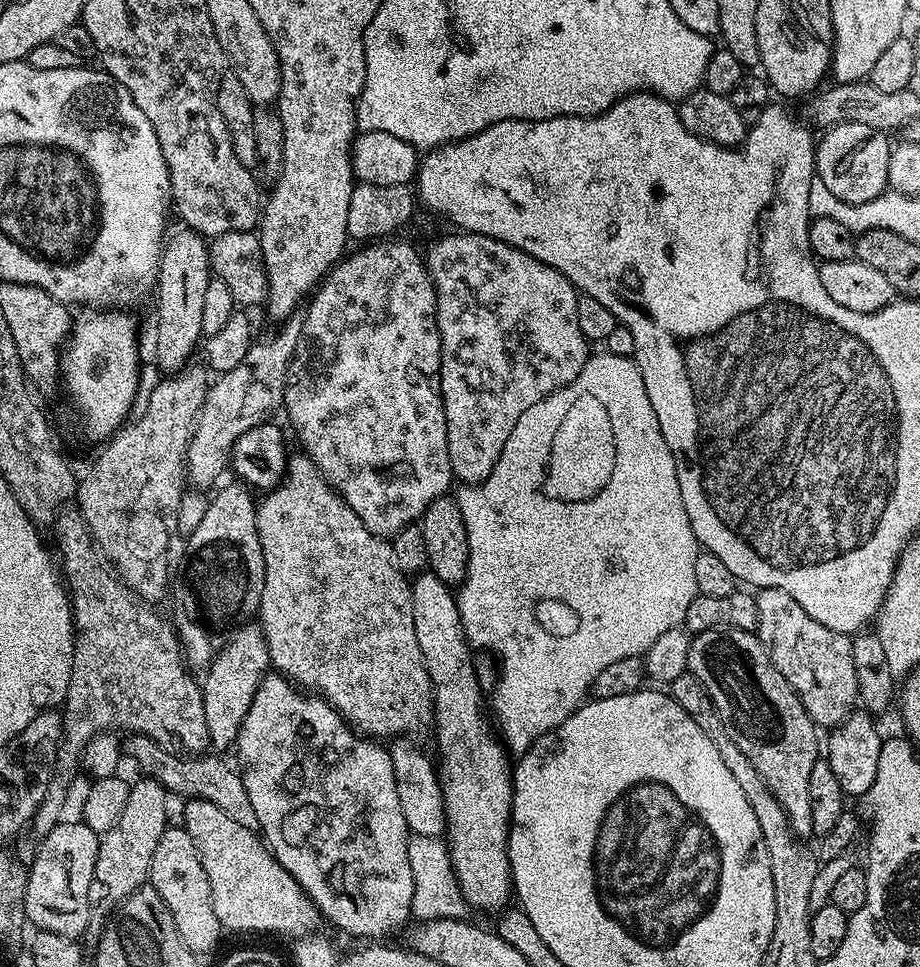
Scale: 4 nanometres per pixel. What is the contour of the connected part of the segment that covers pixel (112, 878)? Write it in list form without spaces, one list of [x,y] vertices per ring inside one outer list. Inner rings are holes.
[[[147,778],[131,781],[130,799],[118,818],[118,826],[100,836],[100,849],[96,859],[95,883],[104,891],[108,900],[122,902],[130,894],[145,887],[152,875],[154,850],[158,850],[158,838],[162,838],[165,828],[169,827],[168,799],[170,793],[157,780]]]

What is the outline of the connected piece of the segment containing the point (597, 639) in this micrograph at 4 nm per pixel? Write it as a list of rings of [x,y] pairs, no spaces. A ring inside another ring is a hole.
[[[600,350],[597,356],[596,353],[589,355],[586,366],[582,366],[582,374],[578,374],[578,378],[574,378],[574,382],[570,382],[565,388],[559,388],[557,392],[550,394],[542,402],[534,402],[534,406],[530,406],[530,410],[526,410],[526,414],[522,414],[522,418],[518,418],[518,422],[514,422],[514,430],[510,430],[510,438],[506,438],[506,446],[502,450],[494,470],[490,470],[486,479],[480,484],[466,484],[457,487],[454,499],[456,505],[462,510],[462,522],[468,543],[468,569],[456,592],[456,606],[462,622],[462,630],[473,649],[485,648],[486,651],[493,652],[500,659],[500,677],[496,680],[496,693],[490,696],[490,708],[494,713],[499,735],[509,753],[523,754],[537,738],[544,736],[547,732],[553,732],[568,715],[585,703],[586,697],[591,693],[594,678],[598,678],[598,674],[602,674],[602,670],[606,670],[606,666],[610,666],[613,662],[618,662],[627,656],[643,657],[644,653],[650,650],[650,646],[654,646],[654,642],[658,642],[658,638],[662,638],[662,634],[666,634],[666,630],[681,627],[686,618],[686,610],[690,610],[690,602],[694,602],[694,598],[698,594],[694,582],[694,558],[698,551],[696,535],[690,526],[690,514],[686,514],[686,505],[682,503],[682,490],[678,490],[678,470],[674,462],[674,454],[670,450],[670,446],[666,446],[666,438],[662,438],[662,426],[658,426],[658,418],[654,418],[654,406],[650,406],[650,398],[646,395],[646,386],[642,383],[642,374],[638,370],[635,359],[632,356],[610,354],[606,350]]]

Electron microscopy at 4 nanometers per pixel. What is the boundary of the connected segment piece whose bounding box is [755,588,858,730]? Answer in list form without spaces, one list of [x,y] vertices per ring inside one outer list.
[[[761,588],[755,593],[758,602],[758,626],[755,633],[764,643],[774,666],[798,694],[806,714],[821,729],[831,730],[841,724],[858,704],[858,674],[854,674],[852,636],[830,630],[814,622],[790,594],[781,588]]]

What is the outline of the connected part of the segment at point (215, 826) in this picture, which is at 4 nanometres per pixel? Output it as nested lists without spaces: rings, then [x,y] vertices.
[[[189,799],[184,808],[182,827],[188,831],[194,846],[198,850],[198,858],[202,862],[202,870],[206,870],[206,878],[210,878],[210,894],[214,902],[214,914],[218,914],[221,929],[232,932],[277,932],[280,936],[299,938],[317,931],[322,924],[322,917],[316,903],[302,890],[302,886],[272,855],[267,844],[253,829],[234,822],[230,814],[218,810],[214,802]]]

